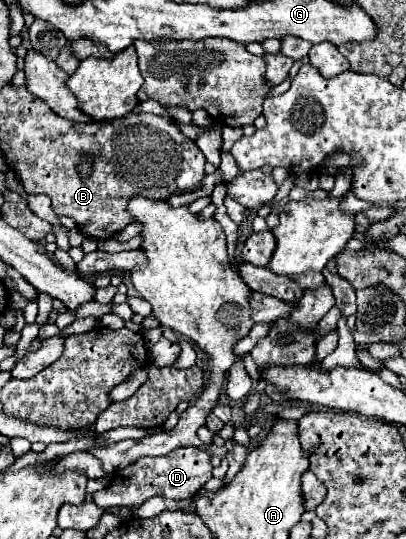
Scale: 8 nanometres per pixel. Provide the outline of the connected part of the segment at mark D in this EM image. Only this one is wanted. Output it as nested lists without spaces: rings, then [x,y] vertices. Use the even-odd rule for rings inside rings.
[[[179,448],[159,458],[139,458],[137,462],[129,464],[123,470],[113,472],[111,482],[107,488],[93,494],[93,502],[101,508],[107,506],[141,506],[151,496],[165,496],[165,498],[193,498],[197,490],[213,476],[211,474],[211,454],[203,448]]]

